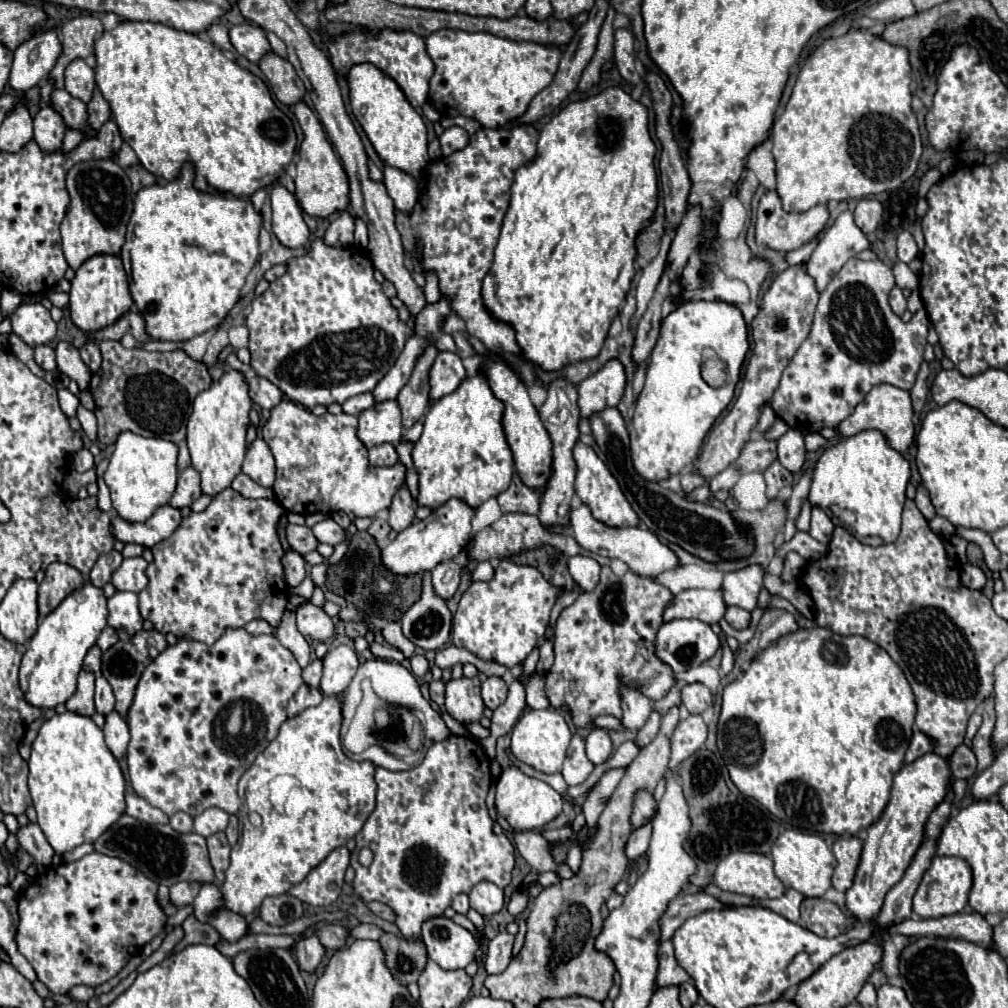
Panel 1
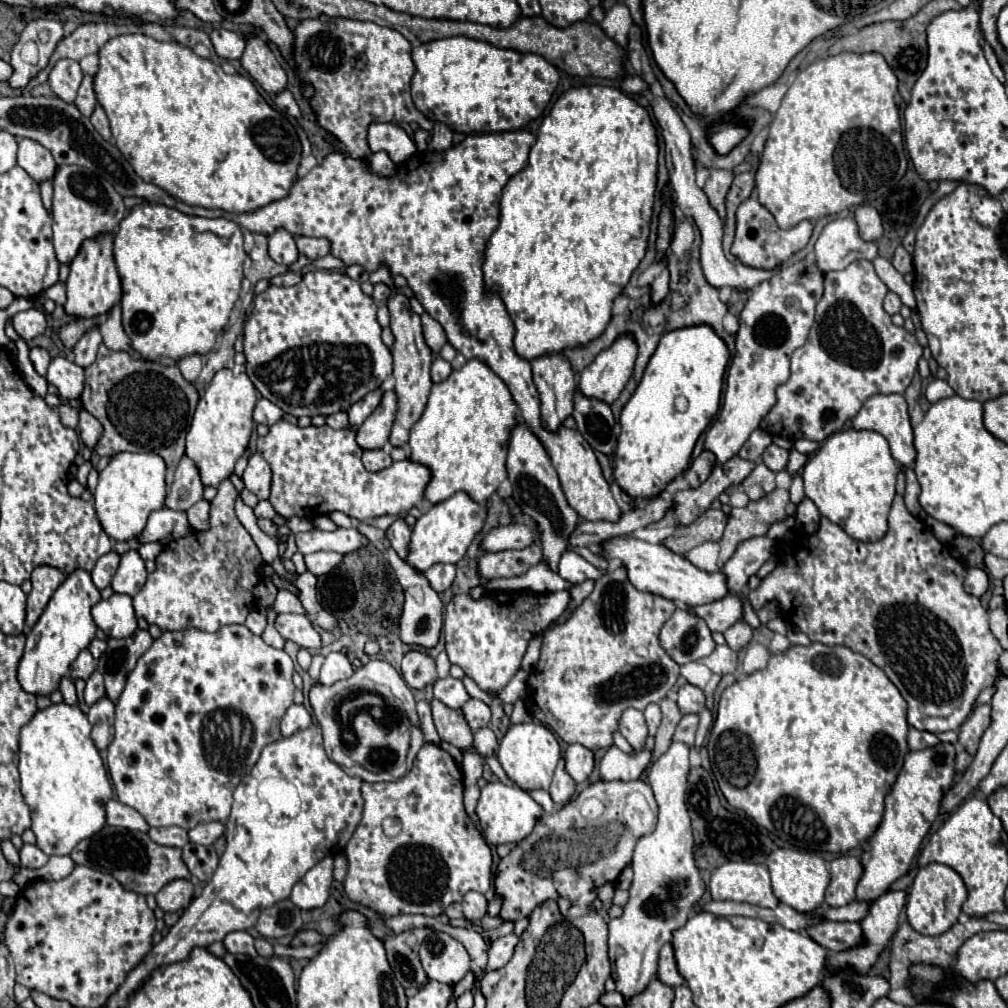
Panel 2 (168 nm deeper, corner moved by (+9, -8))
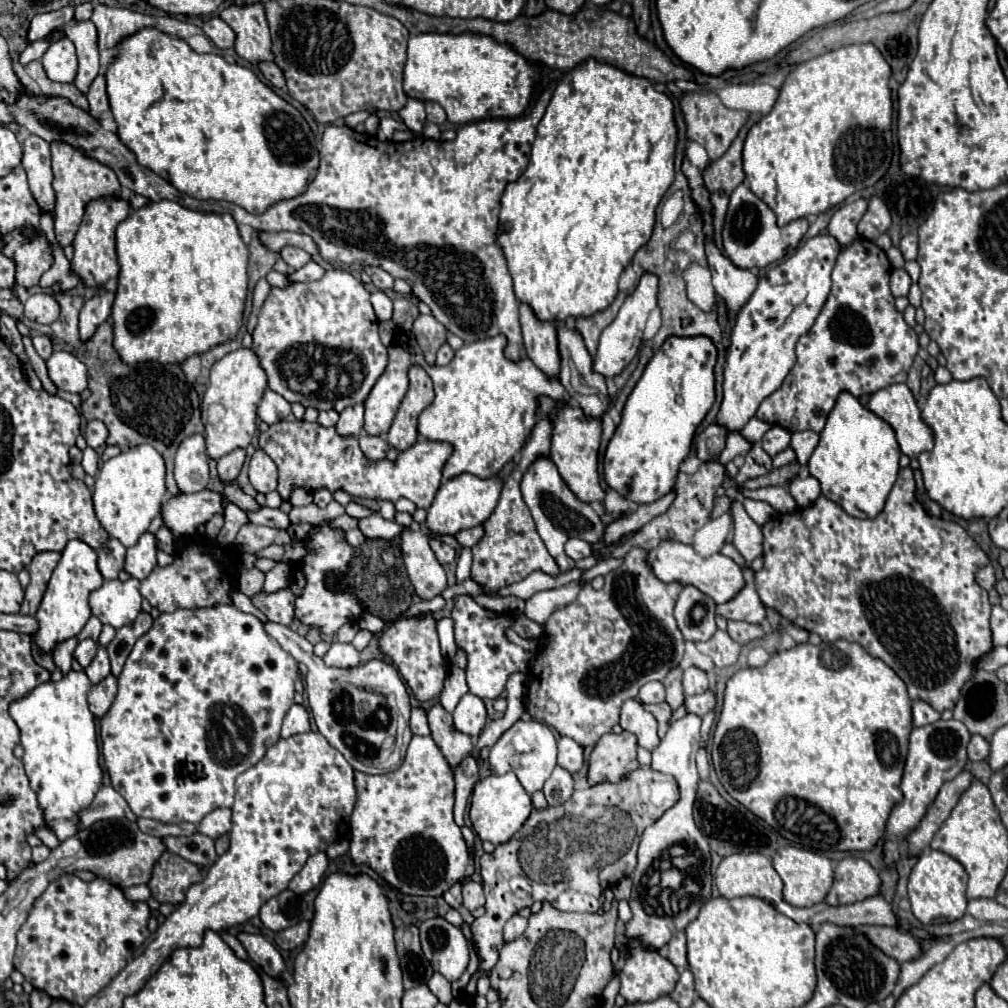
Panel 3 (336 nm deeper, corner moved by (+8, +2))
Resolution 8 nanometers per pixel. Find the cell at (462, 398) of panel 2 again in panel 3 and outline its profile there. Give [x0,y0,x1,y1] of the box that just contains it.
[399,332,568,478]

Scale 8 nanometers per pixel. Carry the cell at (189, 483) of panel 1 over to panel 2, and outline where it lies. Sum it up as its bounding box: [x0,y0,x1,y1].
[165,456,203,512]

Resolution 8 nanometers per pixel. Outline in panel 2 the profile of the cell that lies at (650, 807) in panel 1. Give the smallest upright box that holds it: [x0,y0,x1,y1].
[495,782,657,918]

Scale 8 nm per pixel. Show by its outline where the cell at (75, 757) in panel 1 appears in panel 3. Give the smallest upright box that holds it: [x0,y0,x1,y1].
[10,670,102,842]

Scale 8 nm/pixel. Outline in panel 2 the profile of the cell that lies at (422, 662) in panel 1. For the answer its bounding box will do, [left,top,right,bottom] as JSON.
[401,650,437,688]

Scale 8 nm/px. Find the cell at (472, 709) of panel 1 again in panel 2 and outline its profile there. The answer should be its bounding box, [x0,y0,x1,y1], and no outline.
[431,698,473,750]

